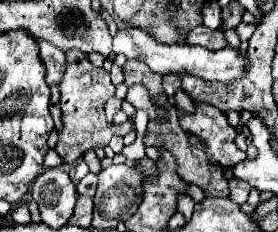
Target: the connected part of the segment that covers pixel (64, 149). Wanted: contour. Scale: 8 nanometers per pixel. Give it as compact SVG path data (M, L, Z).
M71 49L65 53L67 57L67 69L65 75L59 83L61 89L61 113L63 113L63 131L59 135L57 147L55 151L59 153L59 157L65 163L75 163L79 157L85 155L85 151L89 149L97 149L97 147L107 147L113 135L121 135L125 137L129 131L135 129L135 125L123 123L123 125L115 125L115 123L107 123L105 119L105 103L109 97L115 95L115 85L109 79L109 73L105 69L97 69L89 63L85 53L79 53L77 49Z

